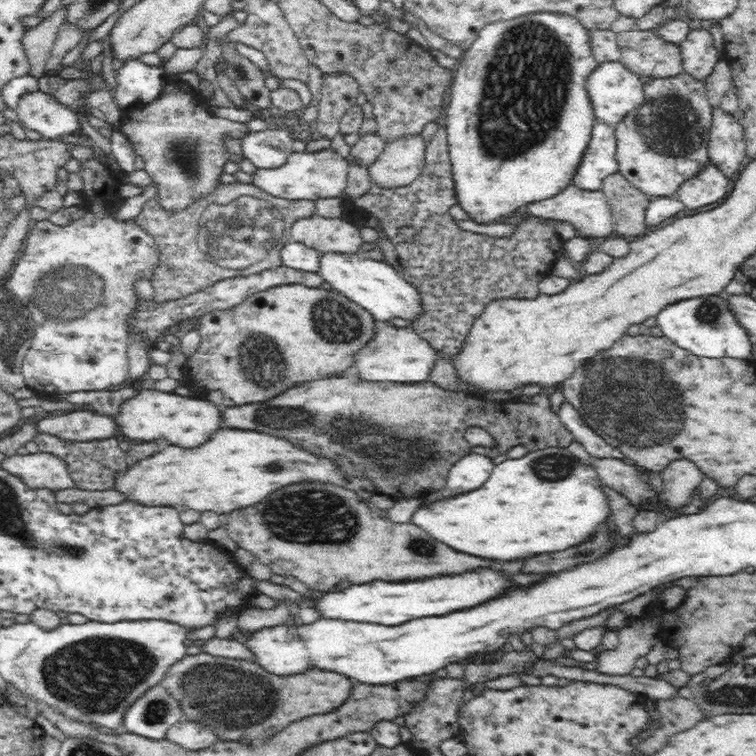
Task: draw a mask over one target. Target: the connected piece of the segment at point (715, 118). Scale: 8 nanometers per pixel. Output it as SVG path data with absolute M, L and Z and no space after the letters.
M720 107L713 108L707 151L709 160L728 178L740 170L747 156L743 126L734 114L728 114Z

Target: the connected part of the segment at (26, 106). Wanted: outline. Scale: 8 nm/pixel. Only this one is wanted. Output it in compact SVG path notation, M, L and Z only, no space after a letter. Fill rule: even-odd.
M43 91L25 92L15 111L25 126L48 139L67 136L80 128L78 114Z

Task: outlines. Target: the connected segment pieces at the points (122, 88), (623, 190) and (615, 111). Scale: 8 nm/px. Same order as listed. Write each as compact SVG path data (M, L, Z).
M138 60L116 66L113 102L119 110L134 104L151 103L160 96L163 82L169 78L164 68L148 66Z
M620 171L609 174L601 184L612 213L613 230L624 238L638 238L646 230L645 210L650 196L632 186Z
M604 62L594 69L585 82L590 104L596 122L615 125L628 114L640 108L646 100L643 93L643 83L640 75L628 70L624 64L618 62Z

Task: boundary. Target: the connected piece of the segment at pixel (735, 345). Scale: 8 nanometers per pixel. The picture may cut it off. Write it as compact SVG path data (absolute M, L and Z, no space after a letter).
M718 295L689 298L665 306L656 315L656 324L664 337L696 356L739 359L752 356L754 347L748 340L748 334L736 322L736 318Z

